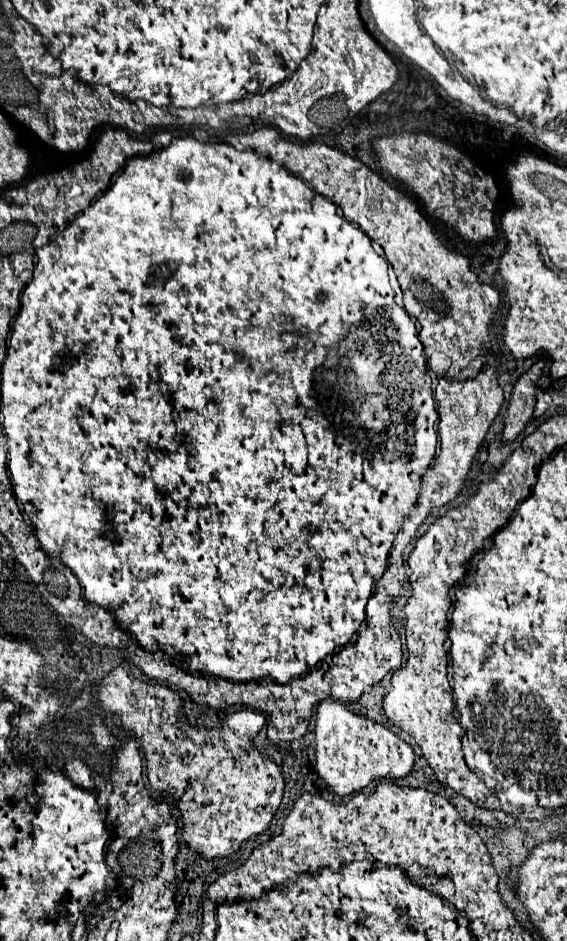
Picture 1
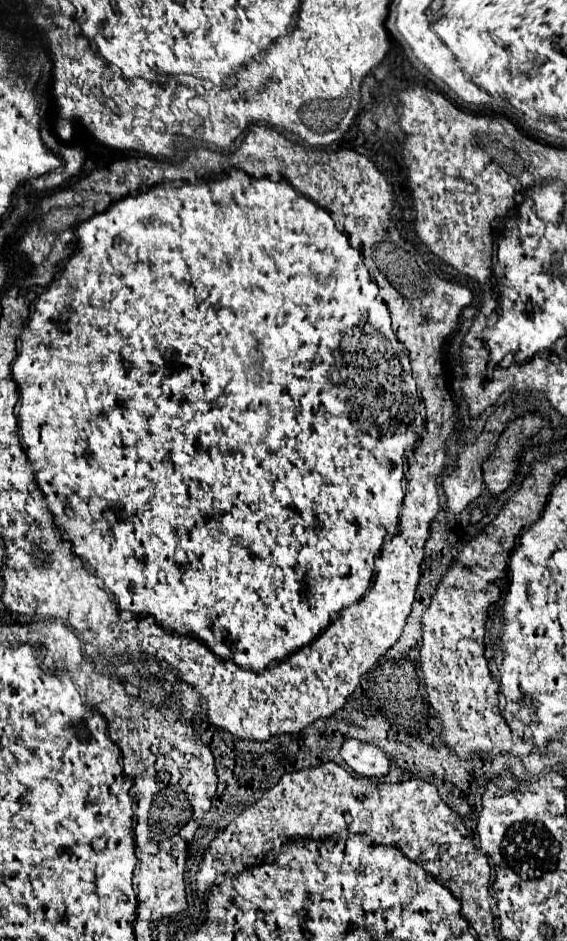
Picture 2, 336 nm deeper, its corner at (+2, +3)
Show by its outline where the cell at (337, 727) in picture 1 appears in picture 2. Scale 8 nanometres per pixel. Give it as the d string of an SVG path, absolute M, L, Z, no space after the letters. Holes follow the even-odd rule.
M349 738L341 746L341 758L345 764L365 778L381 778L389 772L389 758L373 744Z

